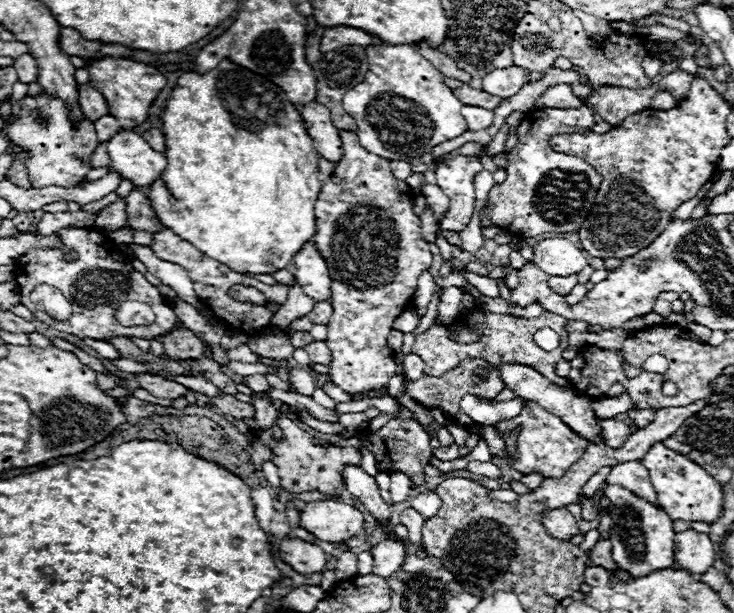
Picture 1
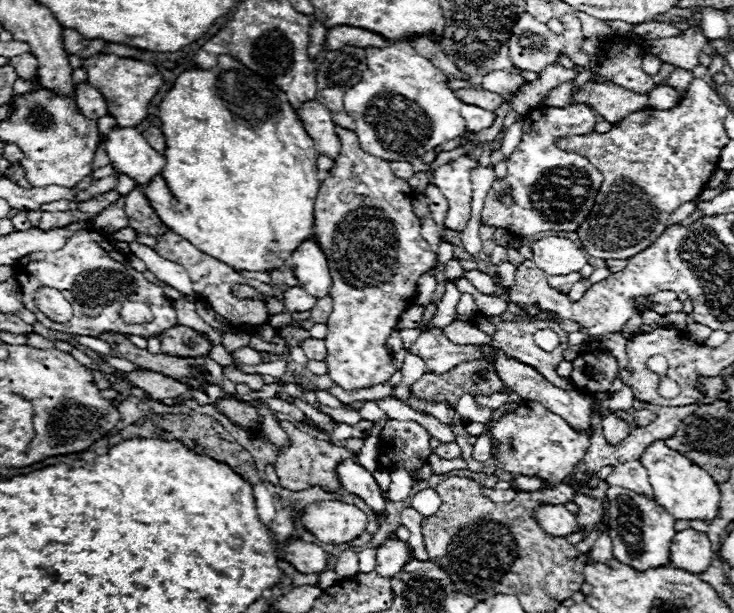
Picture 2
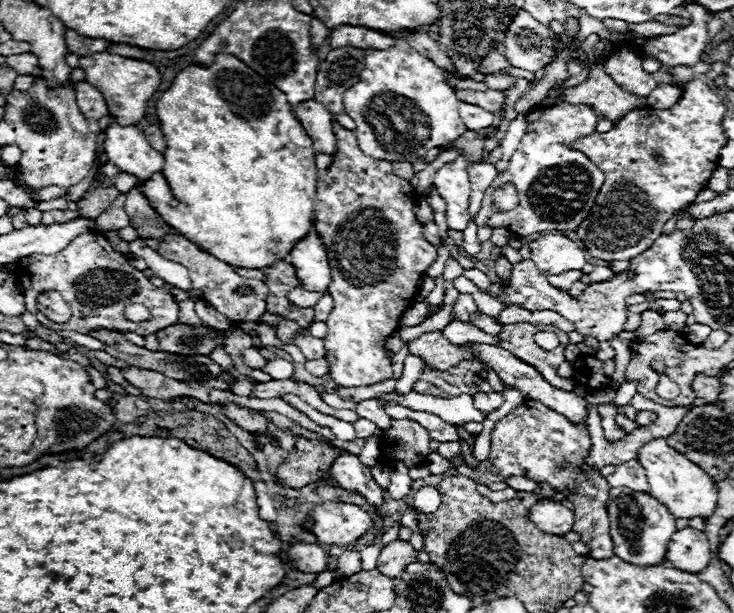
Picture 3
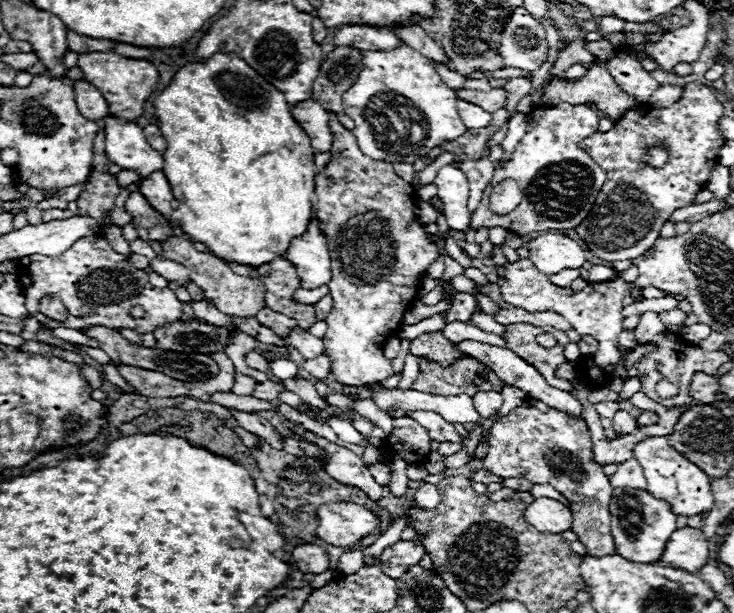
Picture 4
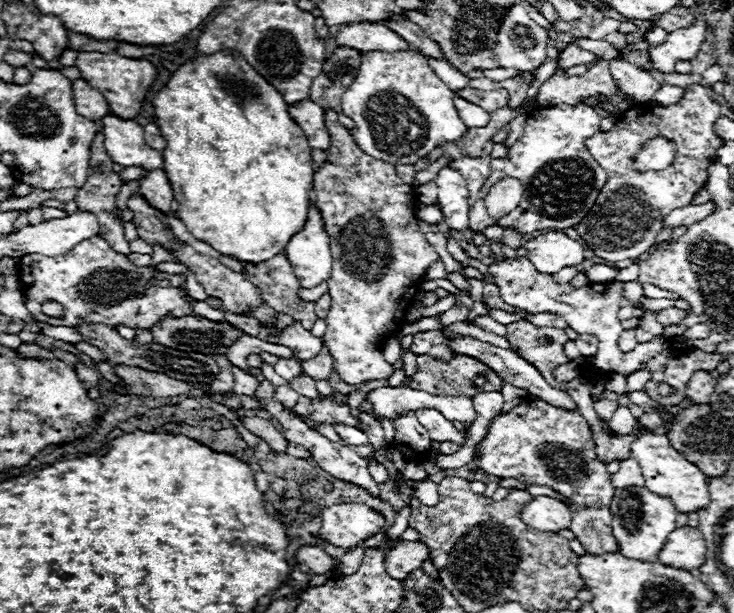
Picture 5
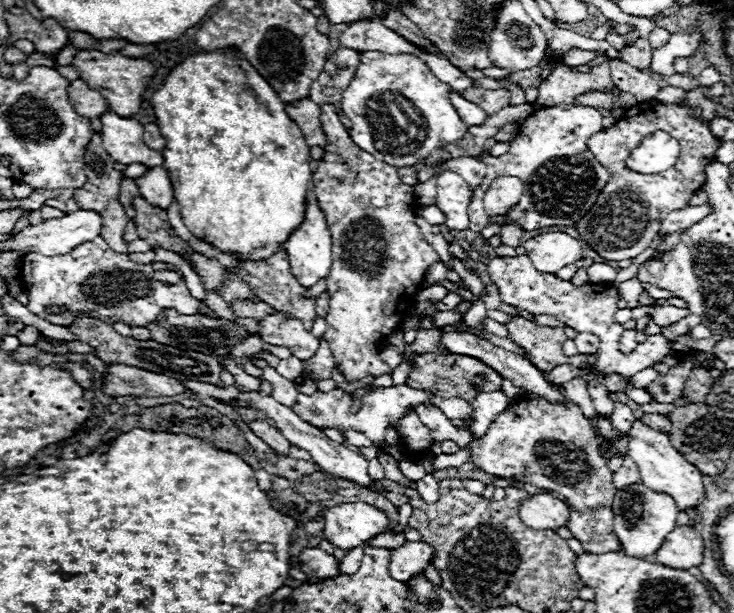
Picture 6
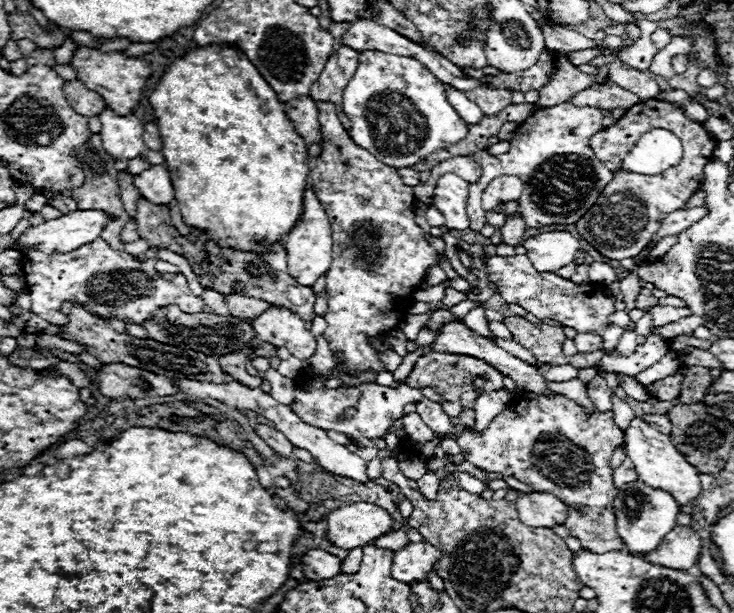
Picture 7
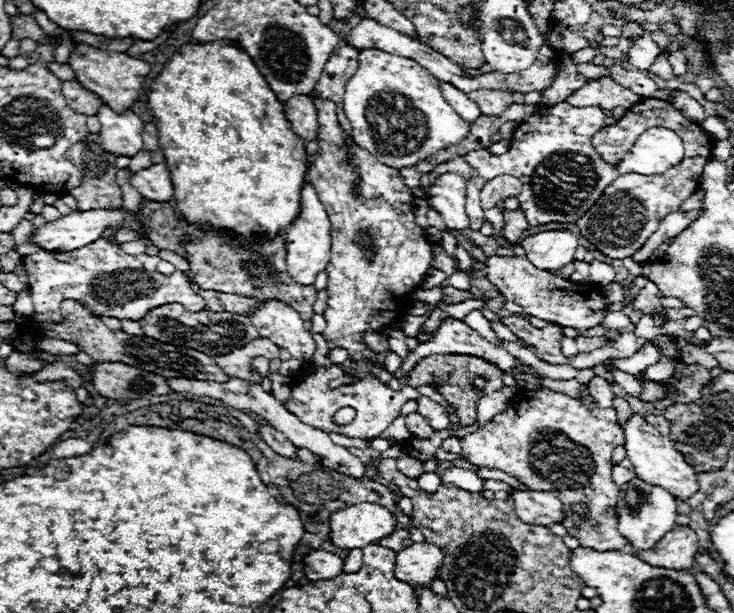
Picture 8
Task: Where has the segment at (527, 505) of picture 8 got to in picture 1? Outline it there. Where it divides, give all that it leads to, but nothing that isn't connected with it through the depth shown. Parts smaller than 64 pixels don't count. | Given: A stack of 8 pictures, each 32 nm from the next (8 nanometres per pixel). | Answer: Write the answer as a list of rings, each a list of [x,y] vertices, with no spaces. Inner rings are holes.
[[[558,508],[558,510],[546,512],[544,528],[548,530],[550,536],[554,536],[558,540],[570,540],[572,536],[580,534],[576,518],[566,508]]]

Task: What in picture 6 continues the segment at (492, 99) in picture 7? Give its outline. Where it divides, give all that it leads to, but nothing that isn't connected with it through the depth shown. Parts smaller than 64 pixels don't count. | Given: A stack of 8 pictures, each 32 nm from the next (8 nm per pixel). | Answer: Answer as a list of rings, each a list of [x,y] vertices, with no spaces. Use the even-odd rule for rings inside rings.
[[[468,88],[464,92],[460,92],[466,100],[472,100],[474,104],[478,104],[480,108],[484,108],[484,112],[494,114],[500,108],[510,104],[510,92],[504,88],[498,90],[482,90],[482,88]]]

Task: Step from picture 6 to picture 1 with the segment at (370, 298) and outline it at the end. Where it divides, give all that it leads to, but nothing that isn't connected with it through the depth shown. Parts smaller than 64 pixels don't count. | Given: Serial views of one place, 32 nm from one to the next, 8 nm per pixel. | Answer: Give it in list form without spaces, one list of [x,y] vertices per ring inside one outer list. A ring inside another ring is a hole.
[[[340,130],[338,132],[340,138],[342,138],[342,146],[344,146],[344,156],[340,160],[340,164],[336,166],[336,174],[332,178],[328,178],[324,184],[322,184],[322,190],[318,194],[318,202],[316,202],[316,236],[312,238],[312,244],[316,246],[316,250],[324,256],[324,262],[330,270],[330,278],[332,278],[332,318],[330,318],[330,324],[328,324],[328,348],[332,350],[332,364],[330,364],[330,378],[336,386],[340,386],[344,392],[352,394],[354,400],[360,400],[362,398],[362,392],[368,392],[368,390],[376,390],[376,388],[386,388],[388,386],[388,380],[394,376],[396,372],[396,360],[394,360],[394,350],[386,344],[386,338],[390,334],[390,326],[392,322],[406,310],[406,306],[410,304],[410,298],[412,294],[416,292],[418,288],[418,276],[430,268],[432,264],[432,252],[430,252],[430,246],[422,240],[420,236],[420,218],[412,212],[412,202],[410,202],[410,190],[408,190],[408,184],[404,180],[398,180],[394,178],[390,166],[388,166],[388,160],[364,150],[358,142],[358,136],[356,132],[348,132],[348,130]]]

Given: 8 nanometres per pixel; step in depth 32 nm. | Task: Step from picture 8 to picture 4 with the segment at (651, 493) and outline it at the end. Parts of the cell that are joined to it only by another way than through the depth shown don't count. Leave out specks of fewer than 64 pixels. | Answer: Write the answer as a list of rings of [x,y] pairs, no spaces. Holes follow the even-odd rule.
[[[614,488],[610,500],[612,516],[612,538],[616,544],[616,554],[626,560],[640,564],[656,564],[670,540],[670,534],[676,530],[676,514],[670,510],[668,502],[654,498],[646,490],[634,488]]]

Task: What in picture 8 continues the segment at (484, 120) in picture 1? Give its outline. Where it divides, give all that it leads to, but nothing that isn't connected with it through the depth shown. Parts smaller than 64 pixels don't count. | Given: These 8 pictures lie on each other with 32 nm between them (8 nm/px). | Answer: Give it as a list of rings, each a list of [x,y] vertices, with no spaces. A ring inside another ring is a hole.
[[[440,82],[440,86],[442,86],[442,94],[448,100],[448,104],[452,104],[452,108],[460,116],[464,116],[464,120],[468,120],[472,124],[478,116],[482,116],[480,108],[462,90],[458,90],[458,88],[454,88],[452,84],[446,84],[446,82]]]

